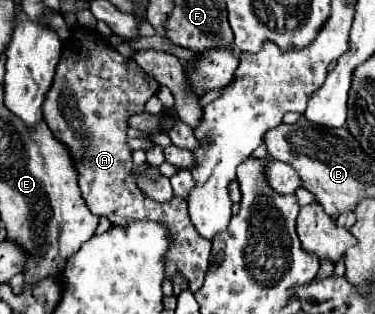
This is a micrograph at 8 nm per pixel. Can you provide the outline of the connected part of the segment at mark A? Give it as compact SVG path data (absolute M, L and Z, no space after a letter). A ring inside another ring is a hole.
M75 28L71 32L71 38L65 40L65 50L63 50L63 58L57 64L55 70L55 78L53 84L45 96L43 102L43 118L49 124L49 128L53 130L53 134L69 148L75 164L77 164L77 172L79 172L79 188L83 194L83 200L87 202L89 210L97 216L107 216L111 220L111 224L117 226L125 226L131 220L157 220L157 222L165 222L171 226L171 236L173 236L173 244L167 252L167 278L171 278L173 274L181 272L187 282L189 282L189 290L197 292L203 284L203 276L209 268L209 258L211 258L211 242L205 240L191 224L189 214L187 214L187 202L185 200L177 200L173 198L171 202L155 202L147 196L141 194L141 190L137 188L135 180L137 176L131 176L133 172L133 160L131 160L131 150L127 146L127 118L131 114L139 114L143 112L145 102L157 94L159 88L153 88L153 78L147 76L147 72L133 60L133 58L125 58L121 56L99 32L93 30L85 30L85 28Z

